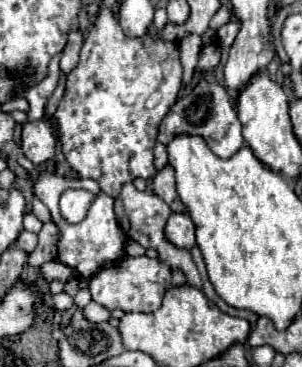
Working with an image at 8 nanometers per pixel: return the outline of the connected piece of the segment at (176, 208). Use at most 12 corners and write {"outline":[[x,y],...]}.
{"outline":[[171,166],[153,178],[153,192],[173,212],[185,212]]}

